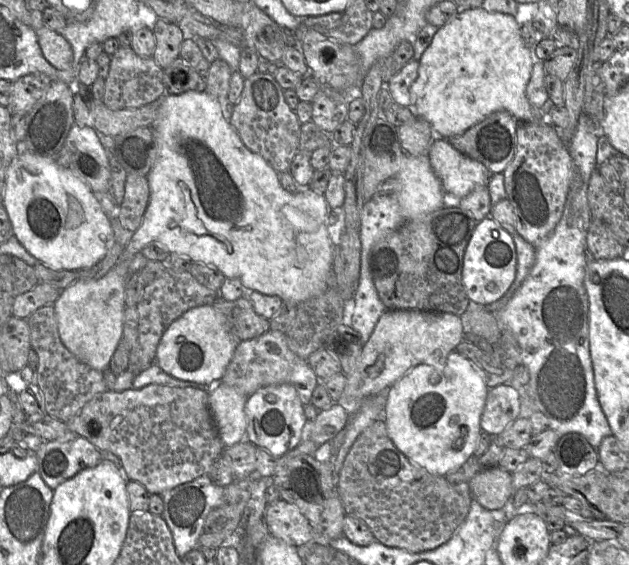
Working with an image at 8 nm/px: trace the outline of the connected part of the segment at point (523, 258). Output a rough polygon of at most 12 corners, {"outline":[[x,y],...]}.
{"outline":[[519,233],[513,236],[517,266],[515,279],[499,300],[487,305],[497,313],[519,289],[536,256]]}

